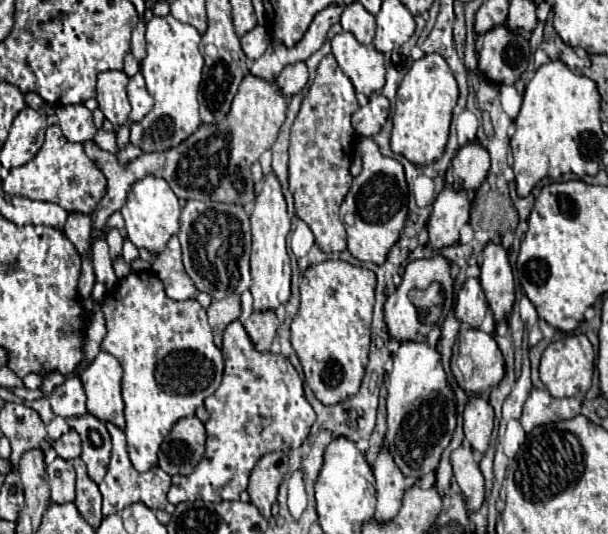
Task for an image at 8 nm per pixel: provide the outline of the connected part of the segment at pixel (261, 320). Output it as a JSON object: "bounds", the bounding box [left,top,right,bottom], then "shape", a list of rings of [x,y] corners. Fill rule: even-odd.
{"bounds":[244,312,278,350],"shape":[[[252,312],[244,322],[244,328],[258,350],[270,350],[272,340],[278,334],[278,318],[274,312]]]}

